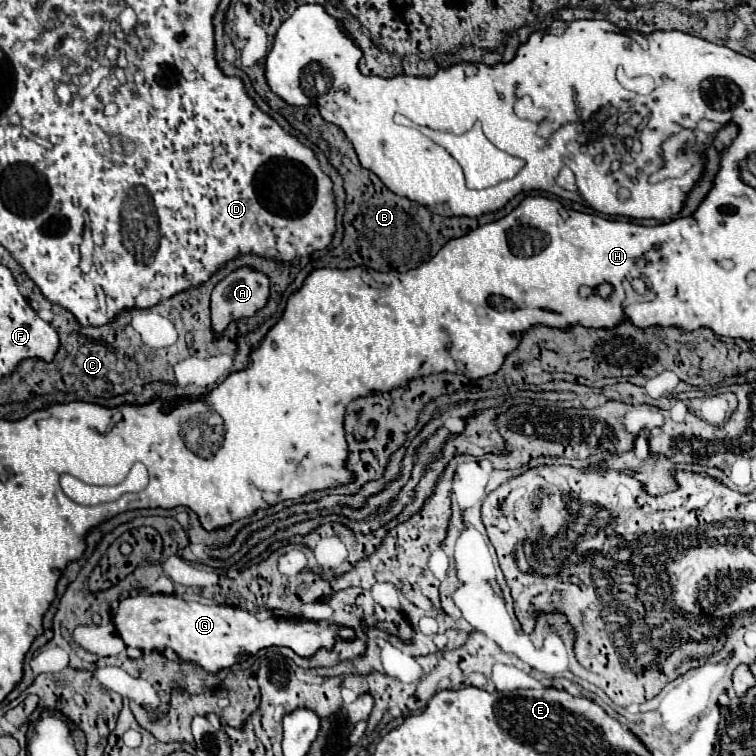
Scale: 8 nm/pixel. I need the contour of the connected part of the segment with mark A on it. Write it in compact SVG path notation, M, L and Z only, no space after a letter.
M238 267L212 291L212 327L222 331L230 321L250 317L266 305L268 277L252 267Z

